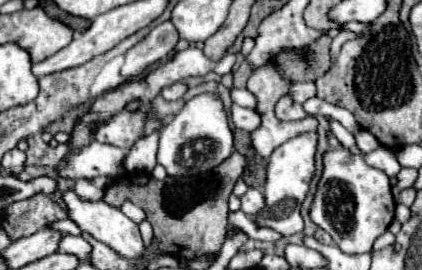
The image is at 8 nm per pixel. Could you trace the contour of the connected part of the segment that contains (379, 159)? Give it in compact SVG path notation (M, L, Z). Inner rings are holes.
M379 147L379 149L371 151L371 153L367 153L367 155L365 155L365 161L367 161L371 167L381 169L381 171L387 173L389 177L397 175L399 169L401 169L401 165L397 163L395 155L393 155L389 149L385 149L385 147Z

